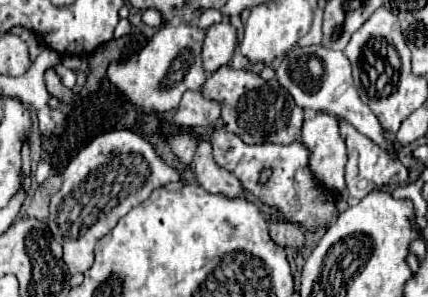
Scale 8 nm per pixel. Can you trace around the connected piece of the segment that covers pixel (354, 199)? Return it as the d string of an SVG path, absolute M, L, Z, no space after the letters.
M339 120L339 126L341 126L341 132L343 132L343 138L345 138L345 144L347 144L347 156L349 156L349 162L345 166L345 182L347 182L347 204L349 206L355 206L359 204L369 192L385 186L385 184L403 184L409 176L407 168L399 162L399 158L377 146L371 138L363 136L357 128L351 128L351 124Z

